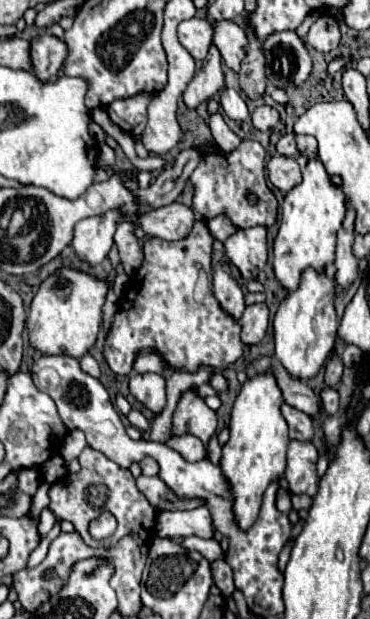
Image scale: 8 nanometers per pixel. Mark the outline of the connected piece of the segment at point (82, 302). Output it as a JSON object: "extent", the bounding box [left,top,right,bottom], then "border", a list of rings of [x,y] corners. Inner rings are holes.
{"extent":[25,267,107,359],"border":[[[61,267],[59,271],[49,275],[33,297],[25,323],[31,347],[41,355],[69,355],[75,359],[83,357],[95,345],[105,295],[107,279],[101,281],[69,267]]]}

